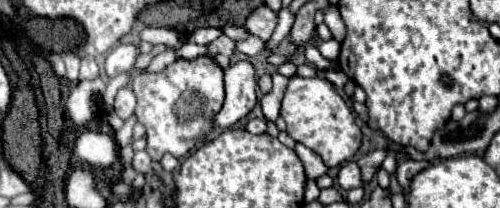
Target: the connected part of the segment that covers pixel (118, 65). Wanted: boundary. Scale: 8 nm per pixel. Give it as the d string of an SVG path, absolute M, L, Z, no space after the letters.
M118 44L106 56L106 62L104 62L106 76L112 78L112 76L118 76L122 72L128 72L134 66L136 56L138 56L138 48L136 46L132 46L132 44Z

